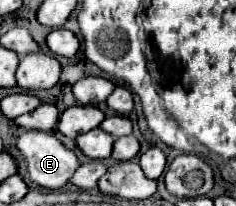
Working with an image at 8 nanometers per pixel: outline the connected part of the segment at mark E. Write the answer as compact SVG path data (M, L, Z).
M27 131L17 139L17 149L27 159L27 171L35 185L43 189L63 189L81 161L51 131Z

